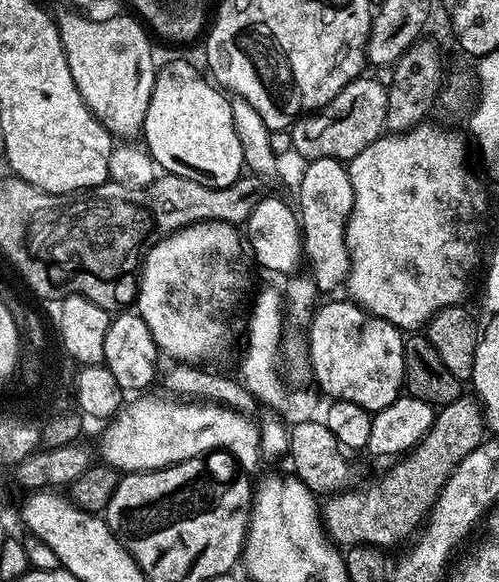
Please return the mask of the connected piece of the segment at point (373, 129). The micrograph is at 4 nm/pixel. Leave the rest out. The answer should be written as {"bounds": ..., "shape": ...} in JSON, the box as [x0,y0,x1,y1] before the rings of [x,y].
{"bounds":[289,77,388,161],"shape":[[[359,77],[340,89],[327,107],[321,111],[307,113],[296,120],[289,128],[290,140],[294,146],[293,154],[303,155],[303,160],[312,159],[340,159],[349,161],[354,159],[372,141],[376,141],[387,130],[386,114],[388,113],[388,97],[386,87],[378,84],[374,79]]]}

